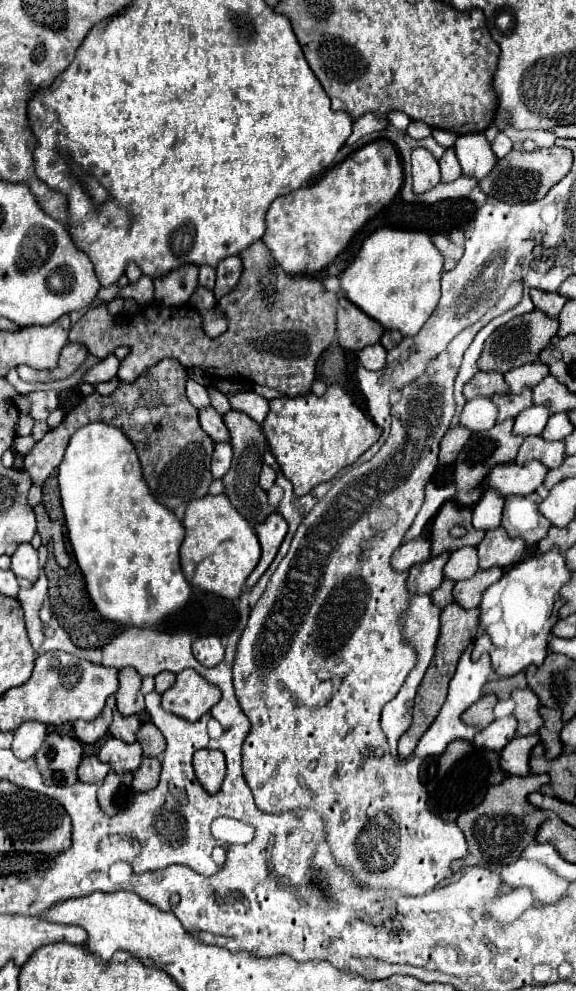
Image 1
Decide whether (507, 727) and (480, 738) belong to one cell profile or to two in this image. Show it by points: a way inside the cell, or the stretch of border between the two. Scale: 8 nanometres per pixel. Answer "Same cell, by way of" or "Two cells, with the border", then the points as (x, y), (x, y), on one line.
Same cell, by way of (494, 731)

